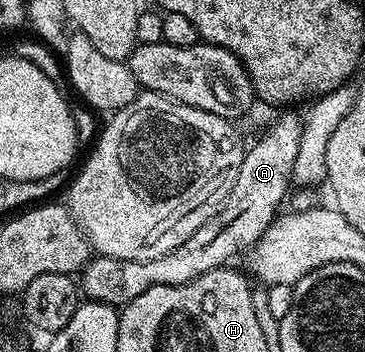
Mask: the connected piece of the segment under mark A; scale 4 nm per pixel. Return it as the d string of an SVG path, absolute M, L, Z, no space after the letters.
M287 113L284 117L279 117L267 130L263 133L263 138L256 143L255 146L248 148L244 152L241 159L241 171L237 171L237 183L233 183L233 191L229 191L229 195L225 199L225 203L211 216L209 219L205 219L205 223L201 223L201 227L197 227L197 231L193 235L189 235L189 239L185 239L185 243L181 243L181 247L173 247L173 251L165 251L165 255L161 255L157 259L149 259L148 261L122 261L121 259L113 259L112 257L101 257L98 255L92 256L91 260L83 266L81 270L81 293L84 298L92 301L100 301L106 305L113 305L116 307L122 307L127 305L133 299L137 299L137 295L141 295L145 291L149 291L149 287L154 285L184 285L189 283L193 279L197 279L197 275L205 275L205 271L213 271L214 269L224 268L228 263L234 259L238 253L246 254L258 241L261 239L261 235L265 235L265 231L271 224L274 223L277 214L280 212L279 204L283 201L283 196L287 193L287 188L292 188L293 185L293 163L297 163L297 147L300 146L301 131L303 130L303 122L300 114Z

